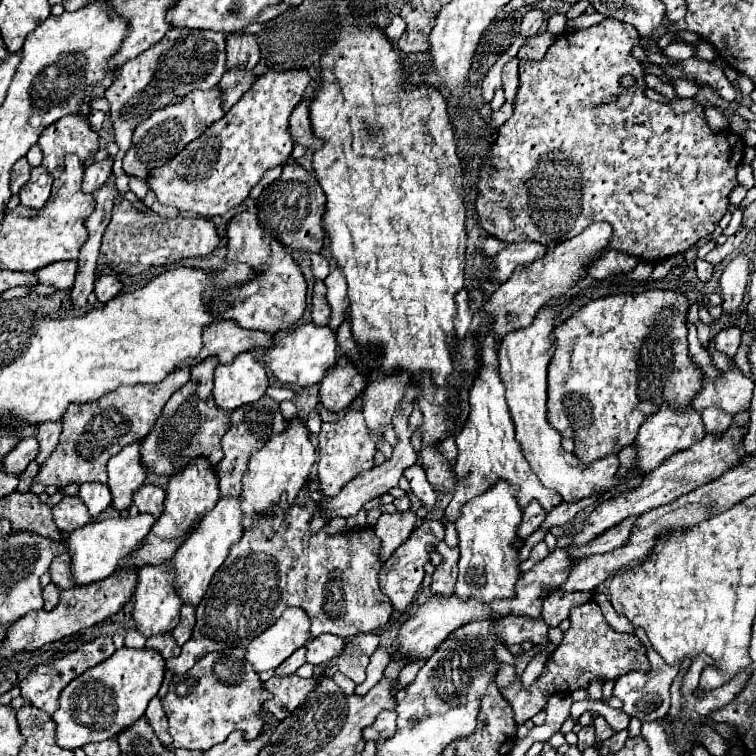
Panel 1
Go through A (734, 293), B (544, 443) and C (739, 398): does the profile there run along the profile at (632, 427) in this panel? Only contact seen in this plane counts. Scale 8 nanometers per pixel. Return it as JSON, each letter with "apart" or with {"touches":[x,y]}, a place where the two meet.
{"A":"apart","B":{"touches":[546,388]},"C":{"touches":[698,391]}}

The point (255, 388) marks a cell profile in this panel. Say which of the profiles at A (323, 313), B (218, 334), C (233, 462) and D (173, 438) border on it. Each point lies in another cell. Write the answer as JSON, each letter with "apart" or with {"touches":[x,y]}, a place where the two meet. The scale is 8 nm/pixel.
{"A":"apart","B":{"touches":[235,358]},"C":{"touches":[247,404]},"D":{"touches":[212,389]}}

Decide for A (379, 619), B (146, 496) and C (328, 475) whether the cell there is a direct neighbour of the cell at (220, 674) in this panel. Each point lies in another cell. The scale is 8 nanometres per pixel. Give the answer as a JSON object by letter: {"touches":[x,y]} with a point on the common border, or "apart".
{"A":{"touches":[208,653]},"B":"apart","C":"apart"}

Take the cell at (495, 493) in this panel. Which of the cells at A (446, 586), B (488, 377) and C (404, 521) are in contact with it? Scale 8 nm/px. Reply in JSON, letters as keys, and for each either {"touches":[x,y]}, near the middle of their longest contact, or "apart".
{"A":{"touches":[456,569]},"B":{"touches":[486,491]},"C":"apart"}

